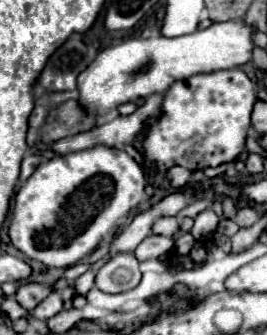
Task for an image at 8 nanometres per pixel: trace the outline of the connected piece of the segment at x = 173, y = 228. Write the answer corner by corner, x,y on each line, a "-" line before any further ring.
167,217
167,219
159,219
159,223
155,223
153,227
153,233
157,235
167,235
167,237
173,237
175,233
181,231
181,225
175,217

